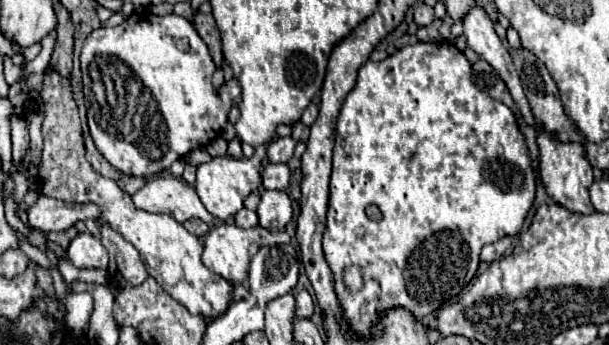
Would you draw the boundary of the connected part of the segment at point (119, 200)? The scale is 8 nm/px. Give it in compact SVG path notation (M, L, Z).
M54 69L44 73L42 81L44 121L42 121L42 157L38 165L40 193L70 203L94 203L100 207L96 221L106 223L130 241L140 253L148 275L152 275L178 303L182 303L192 315L206 315L210 319L220 317L232 303L232 285L220 275L208 271L202 263L202 241L188 233L182 223L172 215L154 215L132 205L132 197L120 189L120 185L108 177L96 173L86 159L82 141L82 127L78 109L70 91L70 79L60 77Z

